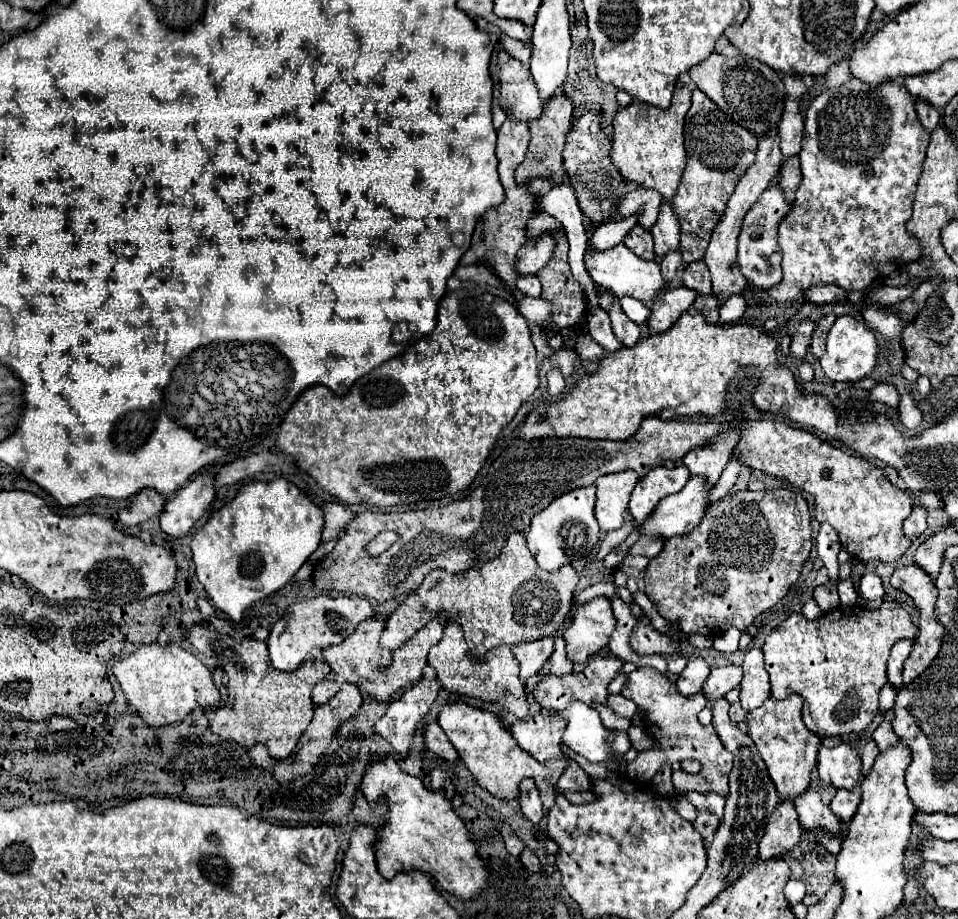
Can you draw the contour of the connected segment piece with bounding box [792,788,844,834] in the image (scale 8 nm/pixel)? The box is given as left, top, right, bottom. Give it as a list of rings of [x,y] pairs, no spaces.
[[[808,788],[808,792],[796,796],[792,802],[794,802],[794,808],[798,812],[802,828],[810,830],[810,828],[822,826],[822,828],[826,828],[832,834],[844,832],[842,830],[842,822],[832,814],[832,810],[828,806],[822,804],[818,792],[814,792],[814,790]]]

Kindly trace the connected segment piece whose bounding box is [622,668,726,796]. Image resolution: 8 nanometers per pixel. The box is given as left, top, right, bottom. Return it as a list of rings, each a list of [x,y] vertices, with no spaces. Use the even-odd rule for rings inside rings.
[[[638,668],[628,676],[628,682],[622,688],[622,694],[630,700],[634,700],[642,710],[646,710],[646,726],[648,732],[656,738],[656,746],[652,750],[644,750],[638,754],[638,758],[630,764],[626,764],[628,778],[636,784],[650,782],[652,776],[658,772],[658,768],[664,762],[674,764],[678,758],[692,758],[702,764],[704,770],[698,774],[676,774],[676,794],[680,796],[686,790],[696,790],[696,792],[716,792],[724,796],[722,792],[722,782],[720,782],[720,770],[722,770],[722,744],[720,736],[714,730],[714,726],[702,726],[698,722],[698,712],[704,708],[706,696],[702,692],[692,694],[692,696],[682,696],[676,690],[676,684],[666,678],[666,674],[654,670],[654,668]]]

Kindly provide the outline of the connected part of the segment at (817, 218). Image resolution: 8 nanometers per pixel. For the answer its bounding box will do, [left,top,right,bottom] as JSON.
[754,80,930,302]

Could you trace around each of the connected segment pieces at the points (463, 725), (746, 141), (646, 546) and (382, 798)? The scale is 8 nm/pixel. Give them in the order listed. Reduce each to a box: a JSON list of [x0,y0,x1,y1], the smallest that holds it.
[[438,700,568,810],[672,88,758,264],[628,536,664,558],[360,756,486,898]]

